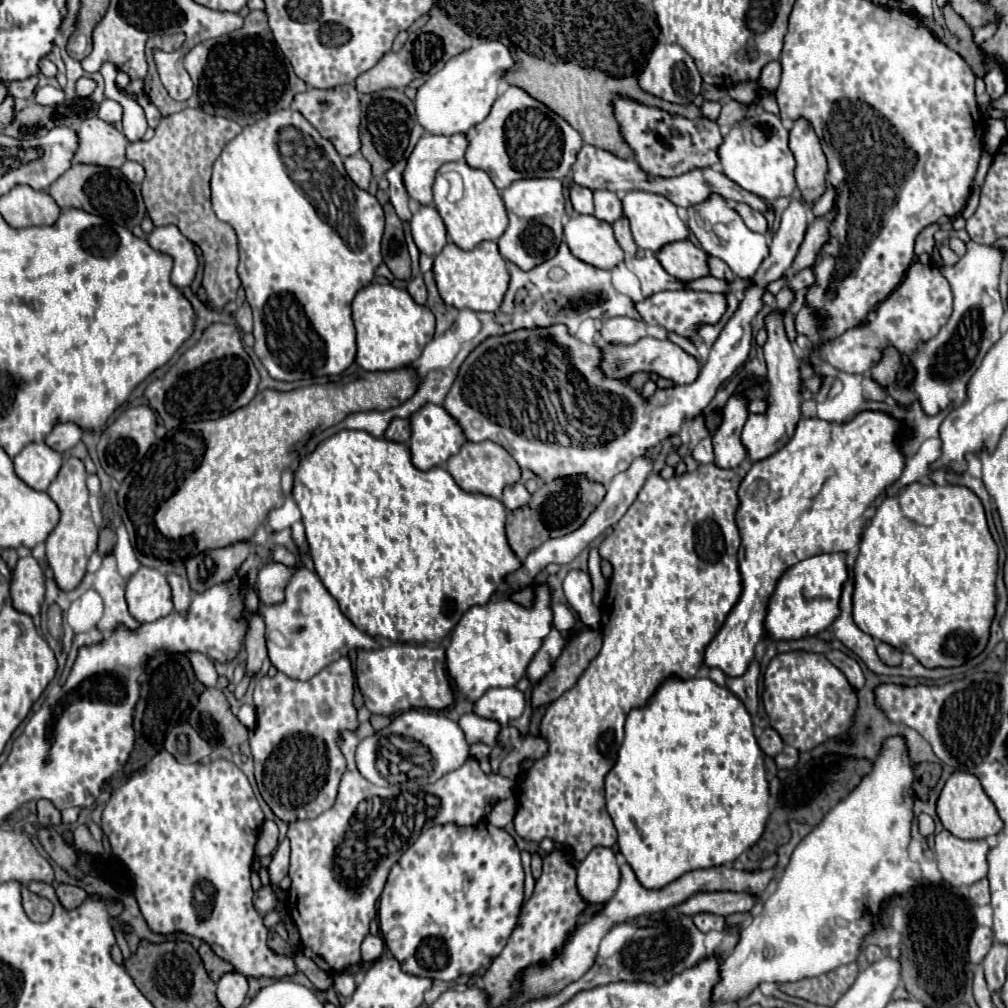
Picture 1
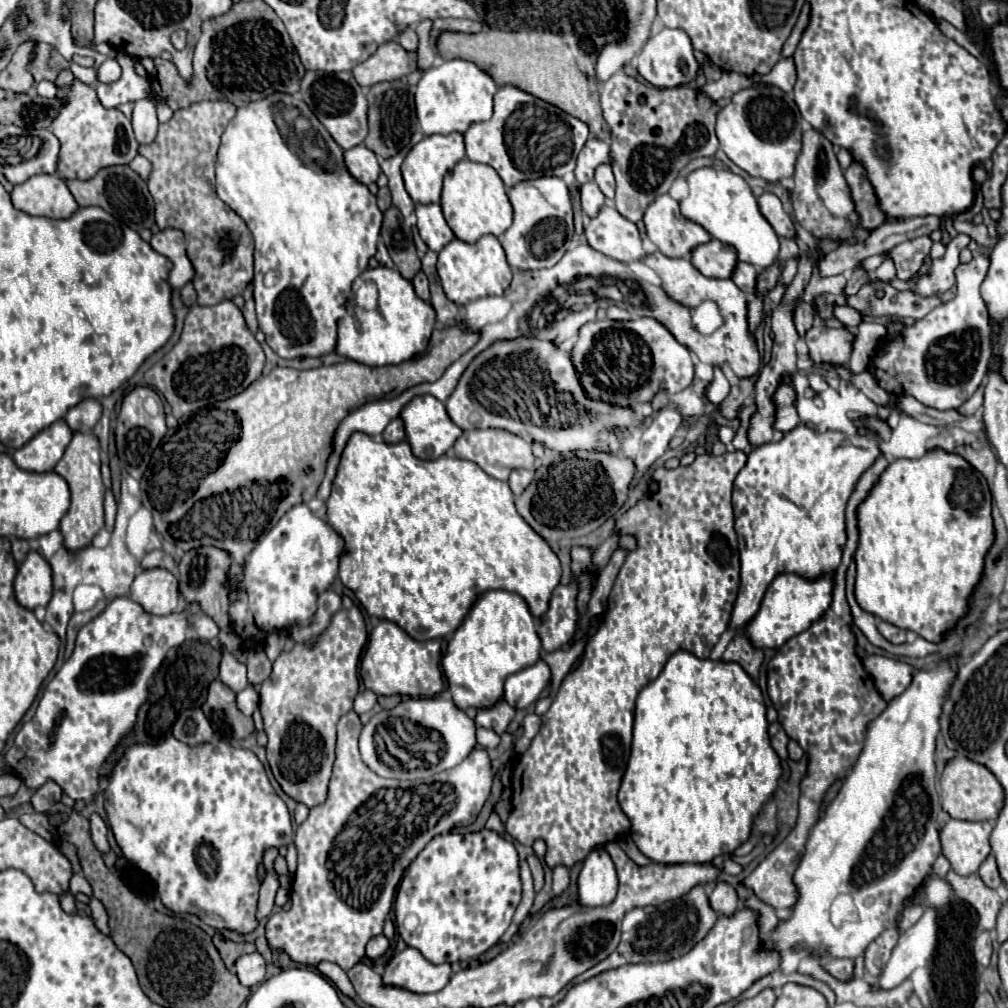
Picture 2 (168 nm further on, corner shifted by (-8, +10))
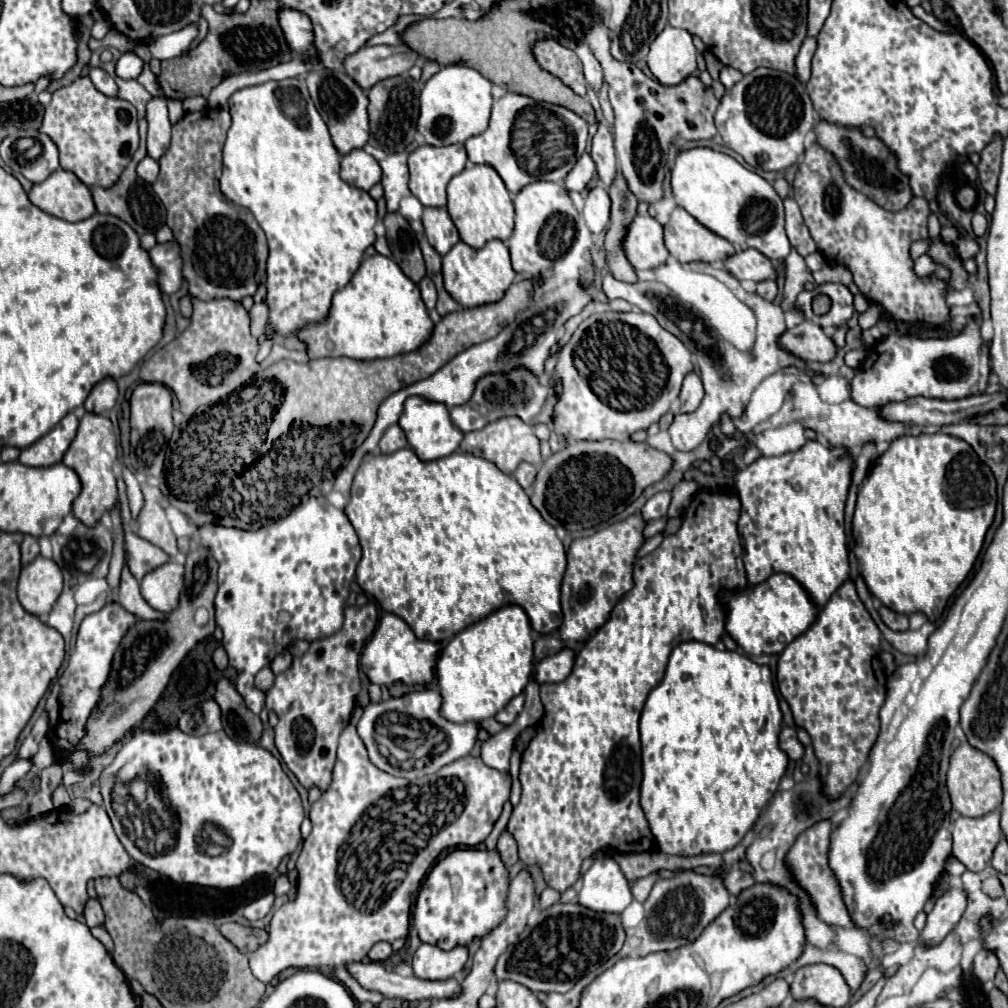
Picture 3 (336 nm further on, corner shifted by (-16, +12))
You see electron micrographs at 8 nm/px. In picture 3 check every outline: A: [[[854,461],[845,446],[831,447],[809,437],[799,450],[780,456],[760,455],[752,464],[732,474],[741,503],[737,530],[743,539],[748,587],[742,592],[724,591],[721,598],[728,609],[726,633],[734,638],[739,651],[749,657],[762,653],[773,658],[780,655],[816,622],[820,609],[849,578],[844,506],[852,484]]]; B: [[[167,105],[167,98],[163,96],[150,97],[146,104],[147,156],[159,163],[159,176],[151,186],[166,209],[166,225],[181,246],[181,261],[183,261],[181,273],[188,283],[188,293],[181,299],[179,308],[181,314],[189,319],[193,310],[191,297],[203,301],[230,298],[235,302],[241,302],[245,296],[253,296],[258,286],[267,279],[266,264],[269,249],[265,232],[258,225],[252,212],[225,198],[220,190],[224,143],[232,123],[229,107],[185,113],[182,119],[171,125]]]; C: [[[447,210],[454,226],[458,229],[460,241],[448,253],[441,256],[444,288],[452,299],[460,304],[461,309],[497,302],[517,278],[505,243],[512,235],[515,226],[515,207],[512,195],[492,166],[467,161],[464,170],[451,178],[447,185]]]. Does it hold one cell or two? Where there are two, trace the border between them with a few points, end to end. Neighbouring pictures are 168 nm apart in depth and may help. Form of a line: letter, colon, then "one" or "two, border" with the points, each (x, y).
A: two, border (748, 586), (755, 586), (774, 573), (789, 573), (807, 591), (811, 599), (820, 608)
B: two, border (171, 125), (170, 141), (157, 161)
C: two, border (460, 241), (474, 248), (482, 247), (492, 238), (504, 241)

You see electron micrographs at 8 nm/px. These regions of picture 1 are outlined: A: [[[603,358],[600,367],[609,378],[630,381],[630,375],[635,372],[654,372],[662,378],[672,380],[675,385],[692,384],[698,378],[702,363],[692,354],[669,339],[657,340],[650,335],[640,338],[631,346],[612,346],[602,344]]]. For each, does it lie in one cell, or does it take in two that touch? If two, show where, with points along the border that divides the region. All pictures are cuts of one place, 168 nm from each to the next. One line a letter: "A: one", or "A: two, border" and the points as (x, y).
A: one

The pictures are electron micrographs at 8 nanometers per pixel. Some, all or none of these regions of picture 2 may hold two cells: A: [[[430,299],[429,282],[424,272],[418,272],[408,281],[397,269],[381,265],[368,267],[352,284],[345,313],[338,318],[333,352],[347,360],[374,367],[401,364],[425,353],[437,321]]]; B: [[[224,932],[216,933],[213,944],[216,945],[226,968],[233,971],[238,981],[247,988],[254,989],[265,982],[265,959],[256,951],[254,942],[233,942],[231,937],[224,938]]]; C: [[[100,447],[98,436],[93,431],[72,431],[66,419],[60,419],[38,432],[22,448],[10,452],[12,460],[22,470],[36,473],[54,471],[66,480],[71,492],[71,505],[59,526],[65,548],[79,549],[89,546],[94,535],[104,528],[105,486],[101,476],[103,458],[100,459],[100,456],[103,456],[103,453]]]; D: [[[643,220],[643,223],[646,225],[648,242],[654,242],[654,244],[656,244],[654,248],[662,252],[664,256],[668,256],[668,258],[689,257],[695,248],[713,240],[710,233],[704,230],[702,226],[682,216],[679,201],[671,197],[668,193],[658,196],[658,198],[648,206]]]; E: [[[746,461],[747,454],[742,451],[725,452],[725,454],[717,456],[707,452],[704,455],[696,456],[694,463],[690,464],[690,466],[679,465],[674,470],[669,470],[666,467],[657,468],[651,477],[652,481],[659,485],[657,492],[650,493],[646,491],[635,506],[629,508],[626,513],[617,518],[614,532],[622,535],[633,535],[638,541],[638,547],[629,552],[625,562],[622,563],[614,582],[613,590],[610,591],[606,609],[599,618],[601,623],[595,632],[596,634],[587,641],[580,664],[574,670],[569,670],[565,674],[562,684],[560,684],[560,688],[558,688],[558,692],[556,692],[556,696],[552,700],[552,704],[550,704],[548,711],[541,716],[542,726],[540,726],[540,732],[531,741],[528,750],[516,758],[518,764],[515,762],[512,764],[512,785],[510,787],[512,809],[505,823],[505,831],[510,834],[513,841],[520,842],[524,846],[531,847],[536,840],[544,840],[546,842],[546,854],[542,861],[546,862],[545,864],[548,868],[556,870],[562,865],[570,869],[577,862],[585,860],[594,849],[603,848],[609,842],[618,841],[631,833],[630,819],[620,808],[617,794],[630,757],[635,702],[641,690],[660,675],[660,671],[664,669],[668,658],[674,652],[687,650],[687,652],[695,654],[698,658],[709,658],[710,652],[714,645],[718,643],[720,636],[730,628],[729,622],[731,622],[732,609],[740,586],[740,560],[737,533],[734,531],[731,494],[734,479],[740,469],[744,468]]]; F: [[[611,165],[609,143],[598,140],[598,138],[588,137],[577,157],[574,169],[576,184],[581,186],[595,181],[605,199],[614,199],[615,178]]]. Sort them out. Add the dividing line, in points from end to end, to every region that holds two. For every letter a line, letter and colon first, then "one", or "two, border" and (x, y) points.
A: two, border (411, 281), (411, 286), (415, 293), (428, 303)
B: two, border (255, 951), (244, 953), (234, 963), (234, 971)
C: two, border (73, 431), (71, 439), (53, 467), (53, 470)
D: one
E: one
F: two, border (610, 165), (600, 163), (593, 171), (594, 180)

